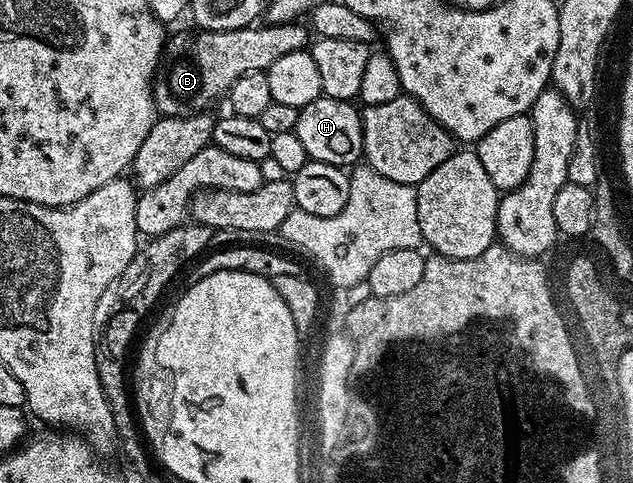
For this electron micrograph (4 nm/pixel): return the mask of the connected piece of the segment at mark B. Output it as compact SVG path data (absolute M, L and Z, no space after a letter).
M261 23L259 26L206 32L191 30L167 37L160 66L152 82L152 100L157 113L165 116L193 116L208 112L216 99L227 97L230 86L242 74L267 72L278 58L307 49L310 32L303 23Z

